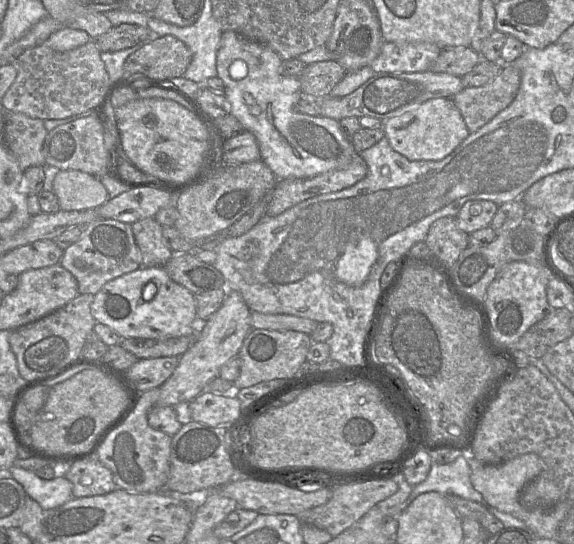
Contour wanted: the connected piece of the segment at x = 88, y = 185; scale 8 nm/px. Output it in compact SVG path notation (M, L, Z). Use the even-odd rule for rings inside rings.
M59 170L52 192L63 211L98 208L110 199L98 177L79 170Z

